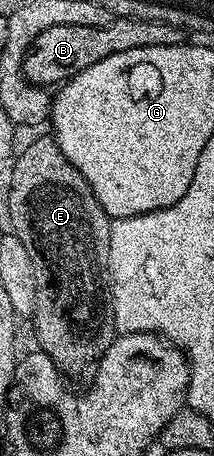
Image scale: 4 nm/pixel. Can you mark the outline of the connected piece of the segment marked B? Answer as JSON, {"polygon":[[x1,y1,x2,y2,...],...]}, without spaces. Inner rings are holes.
{"polygon":[[116,17,112,20,111,24,102,25,101,27,81,27,80,25,49,27,45,31,41,31,41,35,37,35,37,39,33,39,29,51,25,51,23,77,30,85,58,87,73,75,85,71,85,67,93,67,93,63,101,63,101,59,109,59,109,55,113,55,114,53,133,51,137,47,169,47,170,45,181,45,184,44,184,41,184,30,173,27,172,25,166,25,160,21,146,21,145,19,137,19,136,17]]}

